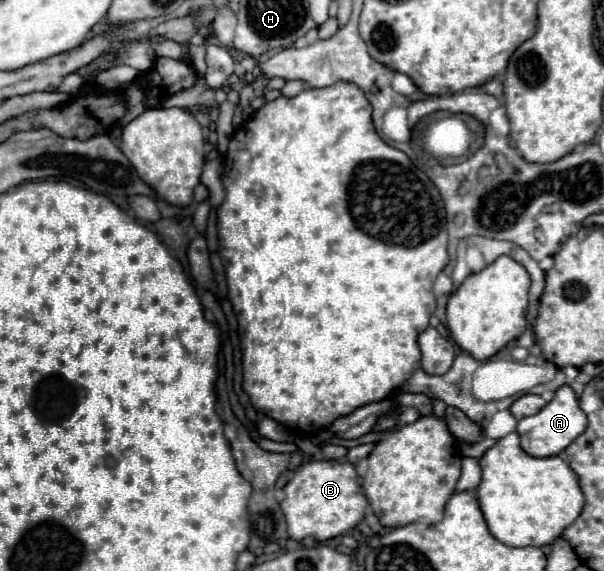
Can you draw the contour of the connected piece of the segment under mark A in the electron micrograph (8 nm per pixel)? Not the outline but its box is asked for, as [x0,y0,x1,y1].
[517,385,587,457]

